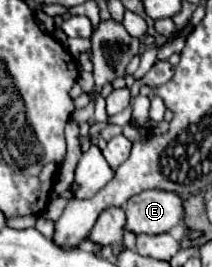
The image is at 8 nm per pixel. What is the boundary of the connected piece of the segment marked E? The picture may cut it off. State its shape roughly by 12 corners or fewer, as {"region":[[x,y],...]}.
{"region":[[142,191],[126,229],[158,235],[184,223],[174,191]]}

